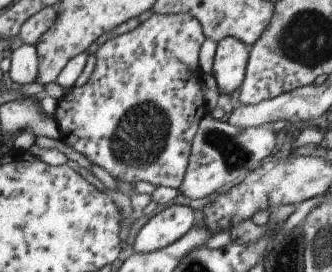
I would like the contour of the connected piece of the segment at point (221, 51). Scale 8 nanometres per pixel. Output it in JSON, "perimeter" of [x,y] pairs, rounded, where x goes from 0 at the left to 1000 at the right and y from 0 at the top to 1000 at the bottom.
{"perimeter":[[[669,140],[654,162],[633,276],[660,346],[693,349],[723,316],[747,202],[747,173],[711,140]]]}

